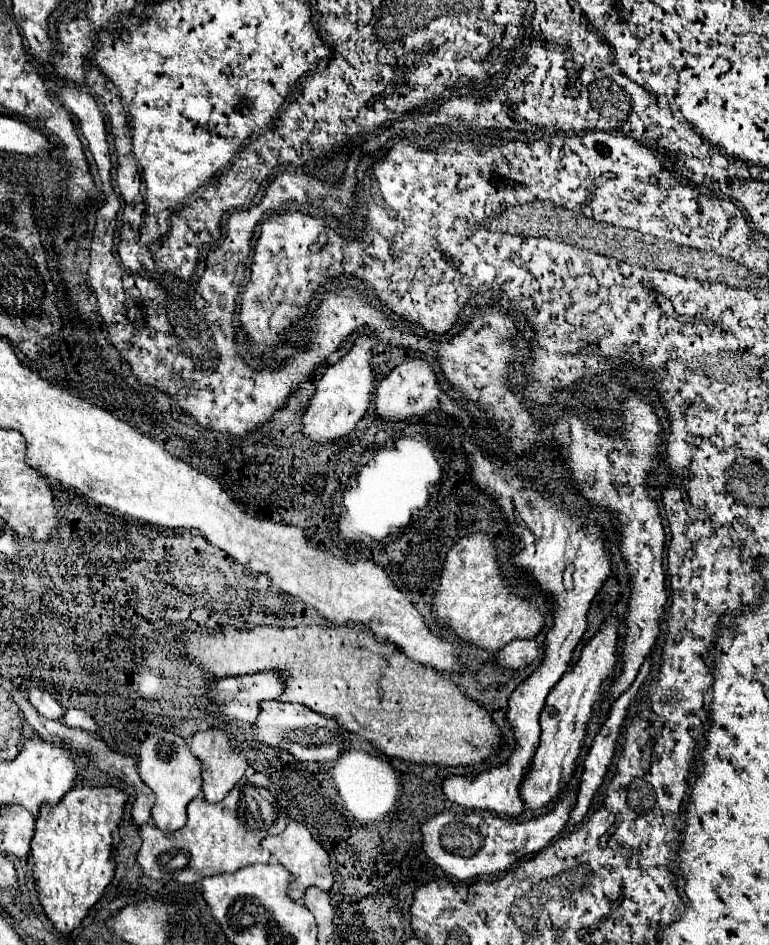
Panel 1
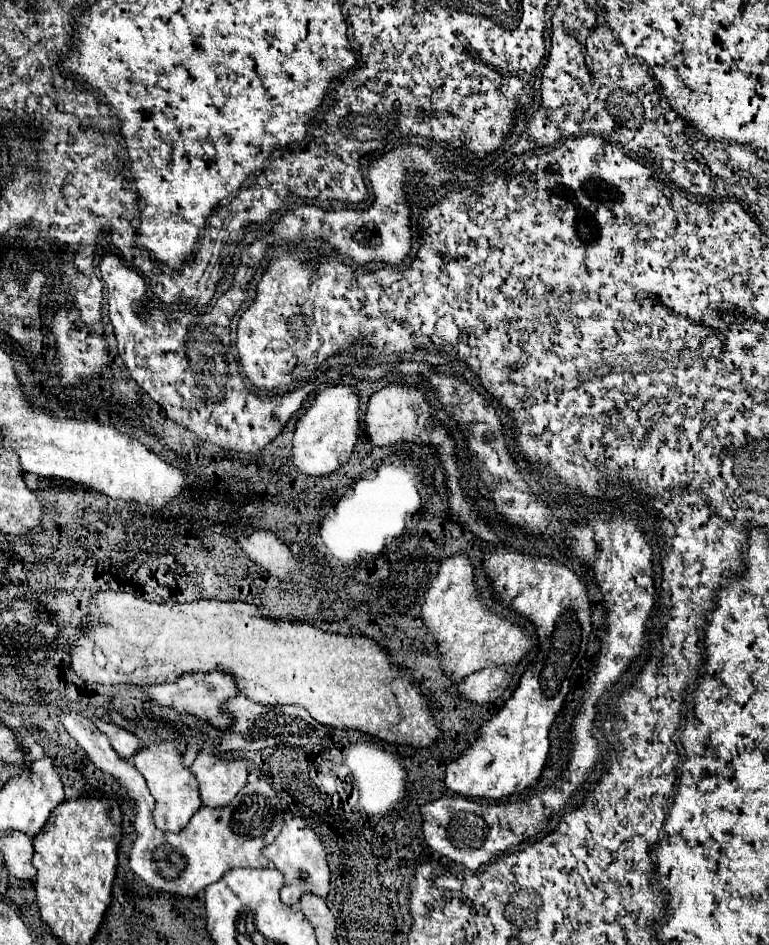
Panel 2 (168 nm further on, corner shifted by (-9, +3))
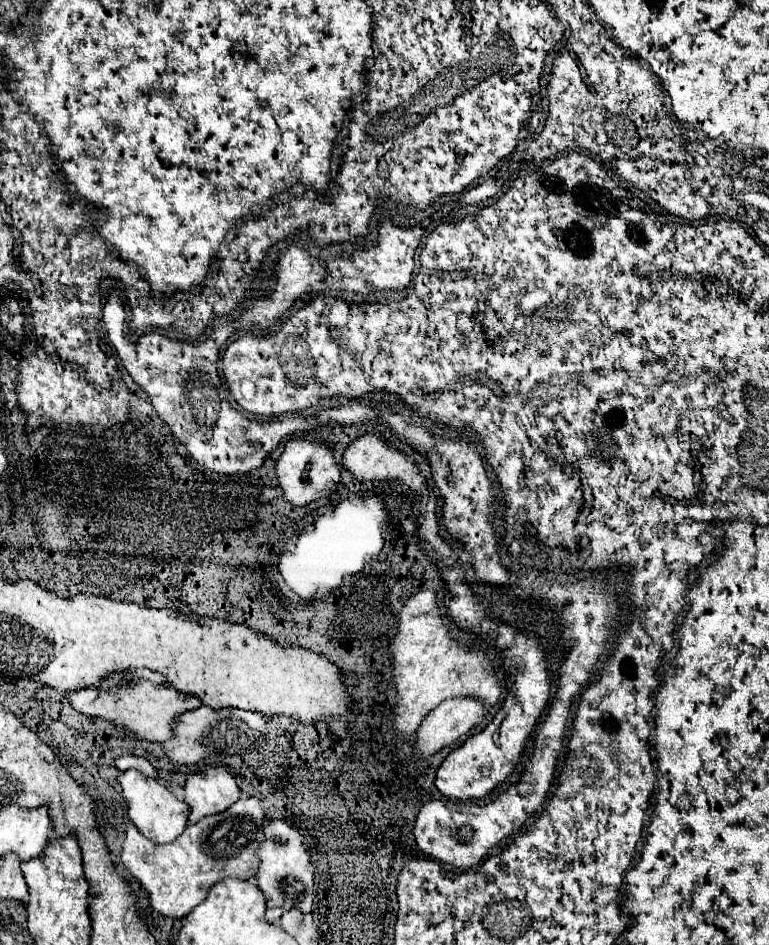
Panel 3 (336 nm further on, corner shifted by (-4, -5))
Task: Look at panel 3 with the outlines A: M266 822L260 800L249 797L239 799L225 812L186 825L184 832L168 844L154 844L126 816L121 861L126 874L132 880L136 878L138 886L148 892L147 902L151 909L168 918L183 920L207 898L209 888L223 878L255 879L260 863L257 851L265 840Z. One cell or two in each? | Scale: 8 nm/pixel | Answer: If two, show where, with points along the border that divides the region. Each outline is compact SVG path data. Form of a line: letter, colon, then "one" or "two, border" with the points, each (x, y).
A: one

